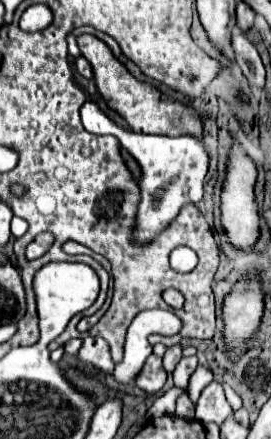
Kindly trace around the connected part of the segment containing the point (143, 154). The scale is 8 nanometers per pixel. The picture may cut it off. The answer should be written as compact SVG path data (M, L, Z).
M95 102L83 104L81 122L93 134L115 136L121 148L125 148L141 164L143 176L139 180L139 186L143 194L137 212L137 232L135 232L135 238L139 242L149 242L151 238L155 238L155 234L159 234L159 230L163 230L177 216L183 204L187 202L197 204L203 198L203 178L207 174L207 164L209 164L209 156L205 152L203 142L191 136L169 138L169 136L147 136L125 130L119 124L115 124L111 118L107 118L107 114Z

